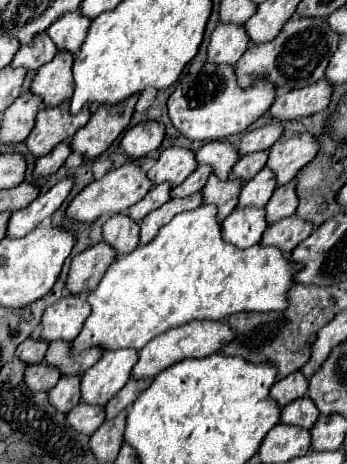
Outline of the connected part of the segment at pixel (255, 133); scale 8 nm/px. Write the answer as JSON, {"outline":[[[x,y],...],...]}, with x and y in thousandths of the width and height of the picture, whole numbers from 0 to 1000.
{"outline":[[[769,267],[769,272],[752,272],[752,276],[718,280],[689,310],[689,328],[695,328],[695,336],[706,336],[706,332],[723,332],[723,328],[775,323],[810,289],[816,289],[816,267]]]}

